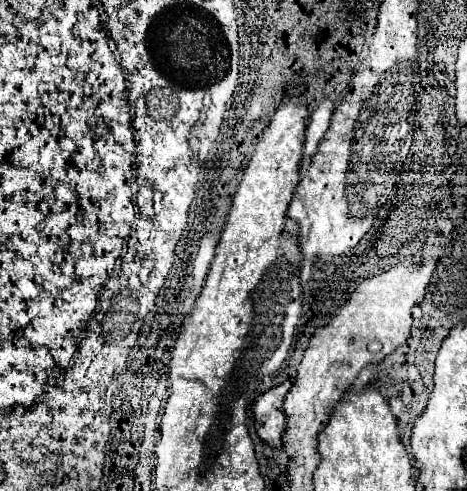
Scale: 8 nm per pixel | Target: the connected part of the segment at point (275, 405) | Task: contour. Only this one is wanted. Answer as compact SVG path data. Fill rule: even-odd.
M289 381L265 391L255 407L253 407L253 417L255 417L255 429L261 441L267 445L281 449L281 435L285 429L285 413L283 413L283 399L289 391Z

